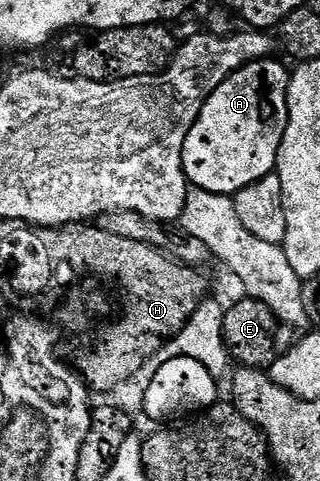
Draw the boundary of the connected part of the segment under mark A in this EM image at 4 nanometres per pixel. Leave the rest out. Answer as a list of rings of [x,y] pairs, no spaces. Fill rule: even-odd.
[[[275,57],[255,59],[240,71],[234,71],[218,89],[203,102],[197,121],[189,129],[183,146],[183,171],[192,188],[200,187],[209,193],[235,196],[238,191],[272,174],[279,161],[281,141],[285,137],[289,105],[287,94],[291,84],[291,71]]]

